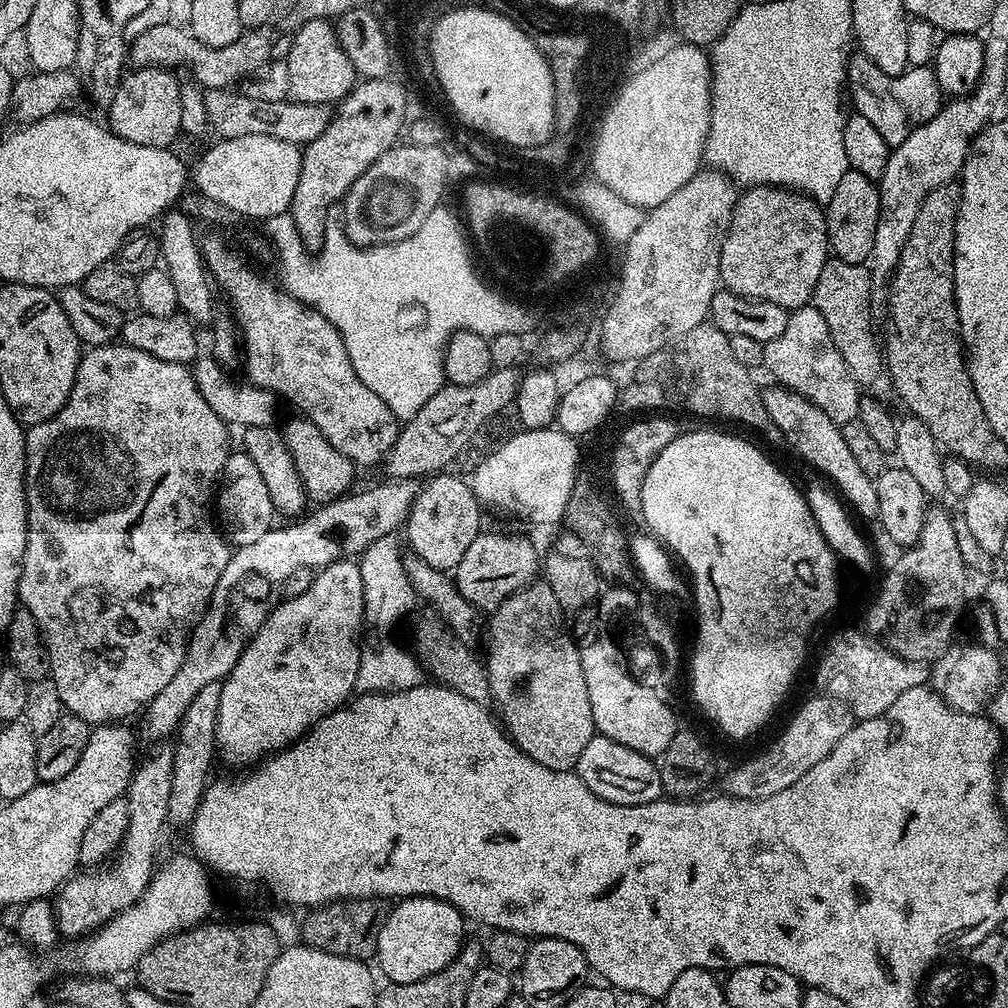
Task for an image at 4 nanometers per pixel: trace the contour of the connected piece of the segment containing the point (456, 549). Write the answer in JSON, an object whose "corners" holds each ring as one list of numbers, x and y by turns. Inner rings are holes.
{"corners":[[436,474,427,481,424,493,417,495,406,521,411,551,425,560,431,568,454,570,462,562,462,554,470,550,470,542,482,531,480,512,482,505,472,492,467,479,459,480,449,474]]}

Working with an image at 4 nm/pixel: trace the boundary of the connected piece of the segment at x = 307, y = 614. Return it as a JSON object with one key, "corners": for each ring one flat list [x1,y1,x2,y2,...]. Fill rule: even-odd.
{"corners":[[341,558,327,564,315,573,304,593,281,601,257,627,220,689,215,747,219,755,221,752,232,764,240,764,243,760,260,762,269,754,283,752,319,720,341,707,354,692,364,618,364,587,359,563,352,558]]}

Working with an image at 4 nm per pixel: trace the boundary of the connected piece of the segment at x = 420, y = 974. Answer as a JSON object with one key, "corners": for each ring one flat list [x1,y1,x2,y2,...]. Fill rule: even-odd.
{"corners":[[410,896,397,904,384,921,376,947,375,959,380,960,387,979,394,984,409,984,449,967,466,943,464,913,434,896]]}

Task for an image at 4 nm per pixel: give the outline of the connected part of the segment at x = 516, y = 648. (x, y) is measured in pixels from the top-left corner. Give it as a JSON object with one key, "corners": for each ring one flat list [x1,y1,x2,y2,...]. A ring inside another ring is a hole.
{"corners":[[533,582,527,588,522,588,510,598,503,600,491,613,492,621,488,624,488,660,486,659,486,671,488,673,488,685,492,691,492,700,494,704,500,707,501,717,499,716,499,719,502,721,503,727,506,729,512,743,520,751,525,752,527,756,534,758,534,762,538,762,547,768,553,768,556,772,566,772,578,762,582,750,586,750,586,742,590,742,593,736,597,735,597,731,594,714,590,710,590,696,586,694,586,680,582,674,580,649,577,641,575,639,572,641,560,629,560,620,556,617,556,614,558,615,560,611,561,609,555,594,552,593,550,585,545,582]]}

